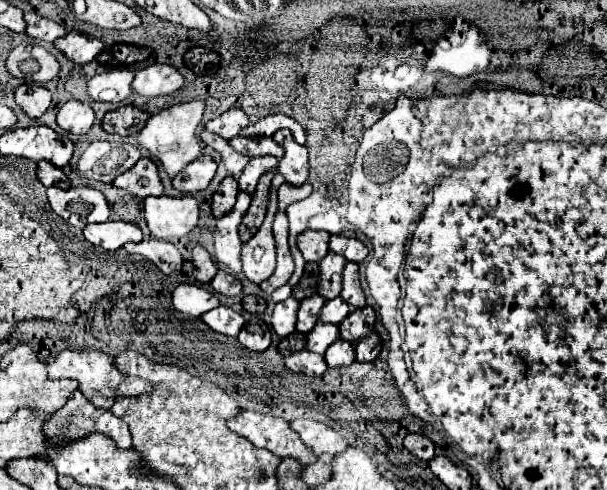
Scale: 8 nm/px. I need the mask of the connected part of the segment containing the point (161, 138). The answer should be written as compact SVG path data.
M194 99L188 103L172 105L170 109L164 109L148 119L144 129L136 135L138 145L148 153L148 157L156 163L162 165L168 177L178 175L188 163L192 163L200 155L200 141L196 137L196 127L202 121L204 113L204 101Z

